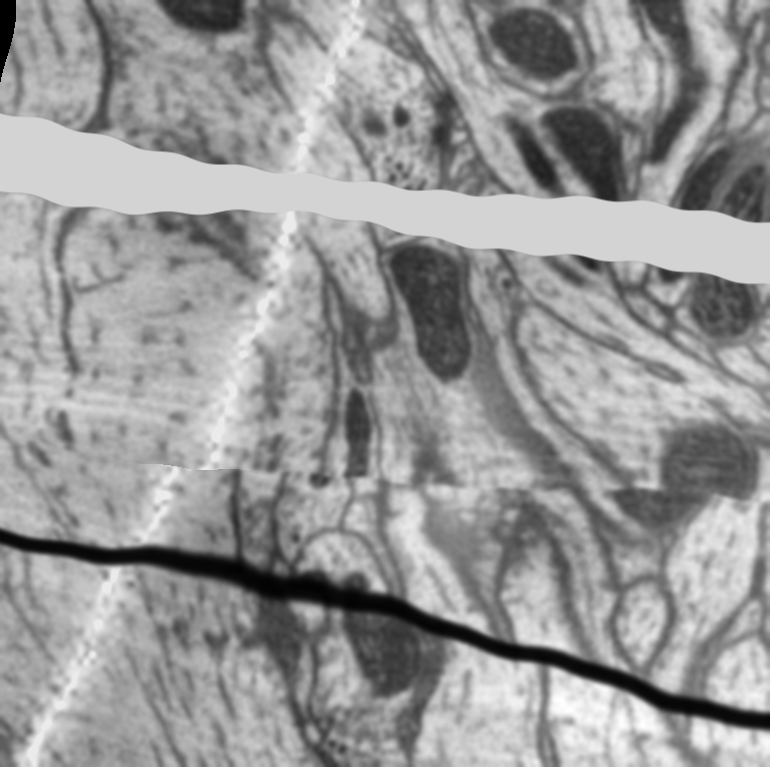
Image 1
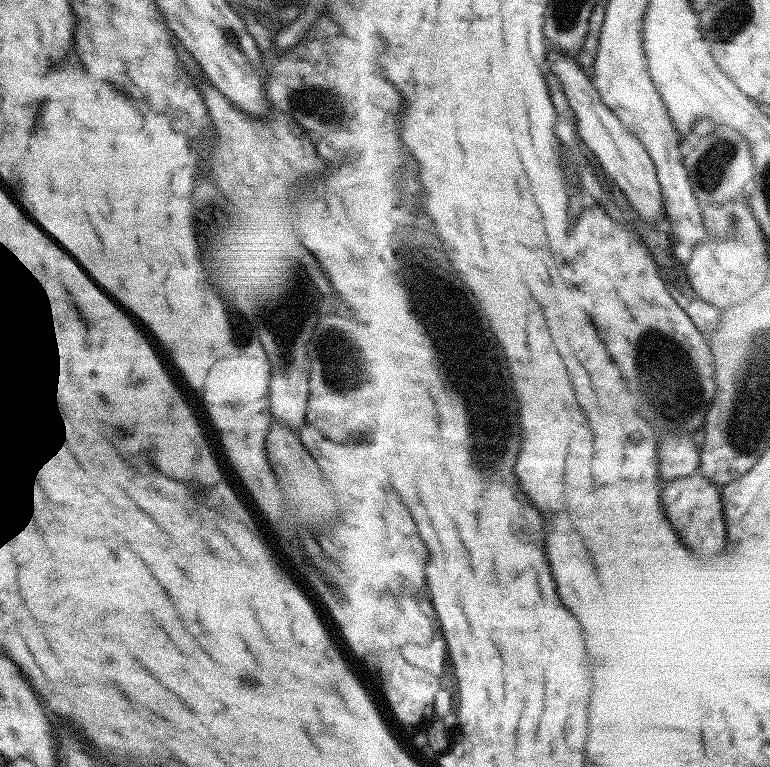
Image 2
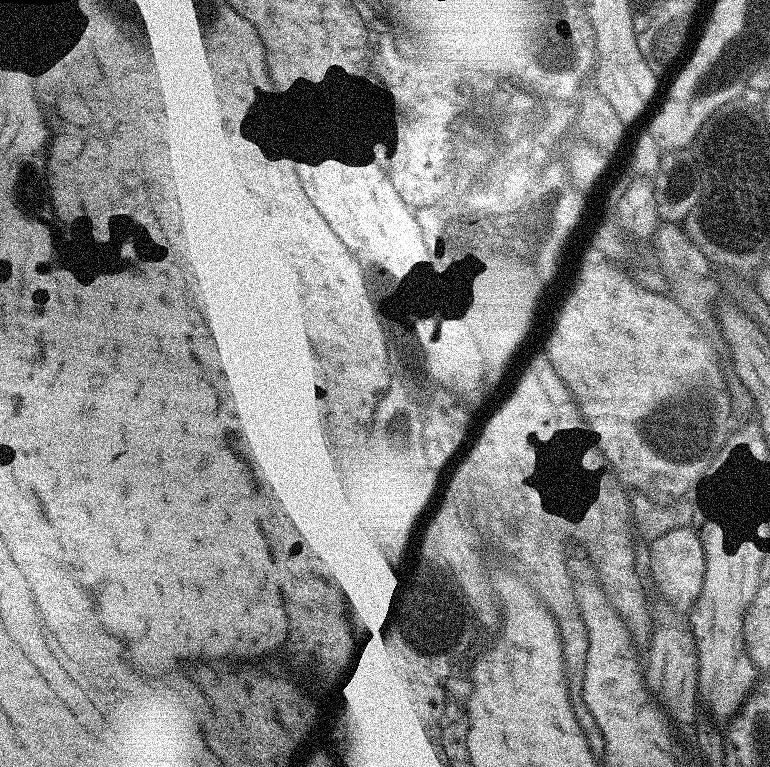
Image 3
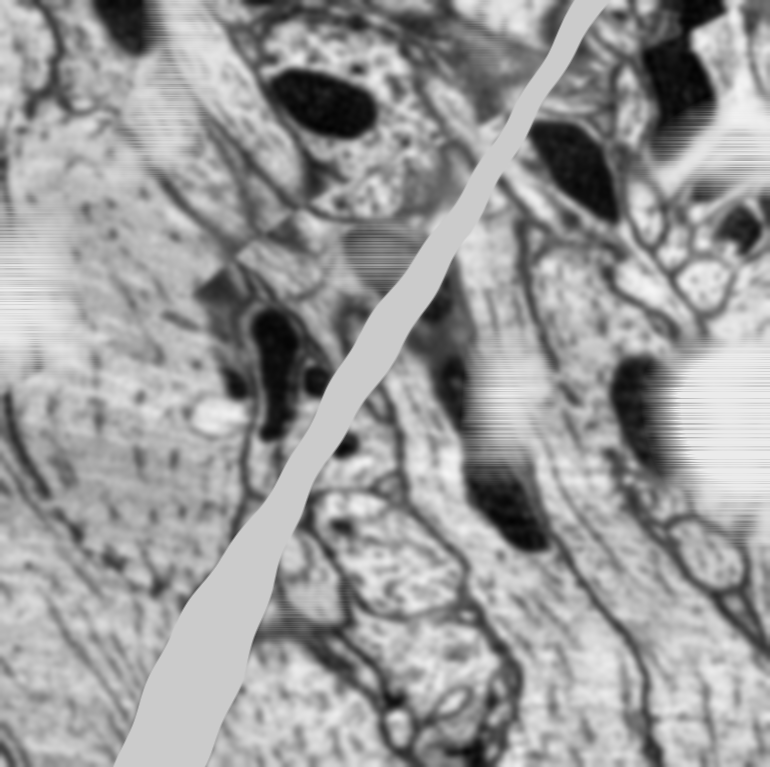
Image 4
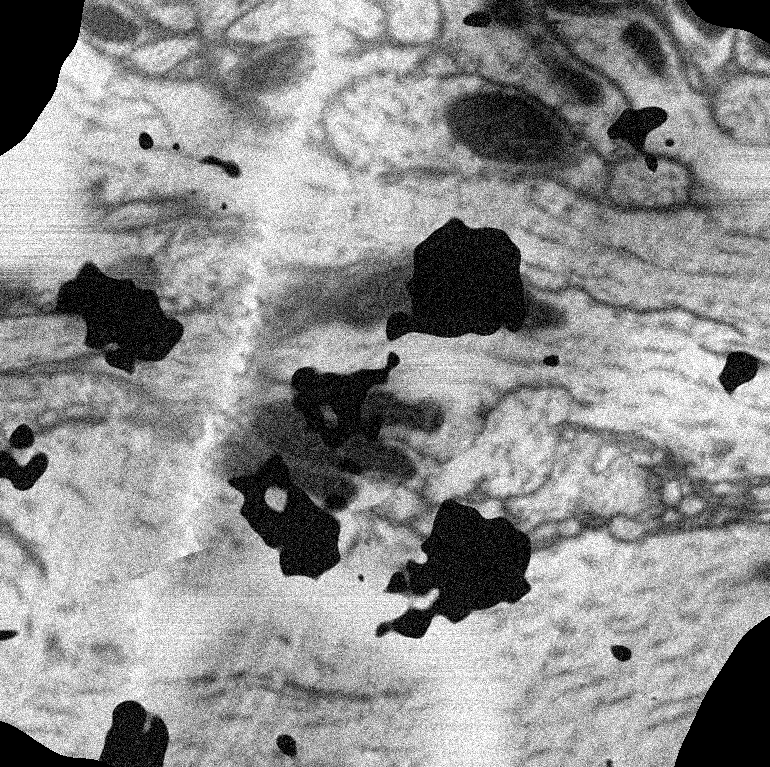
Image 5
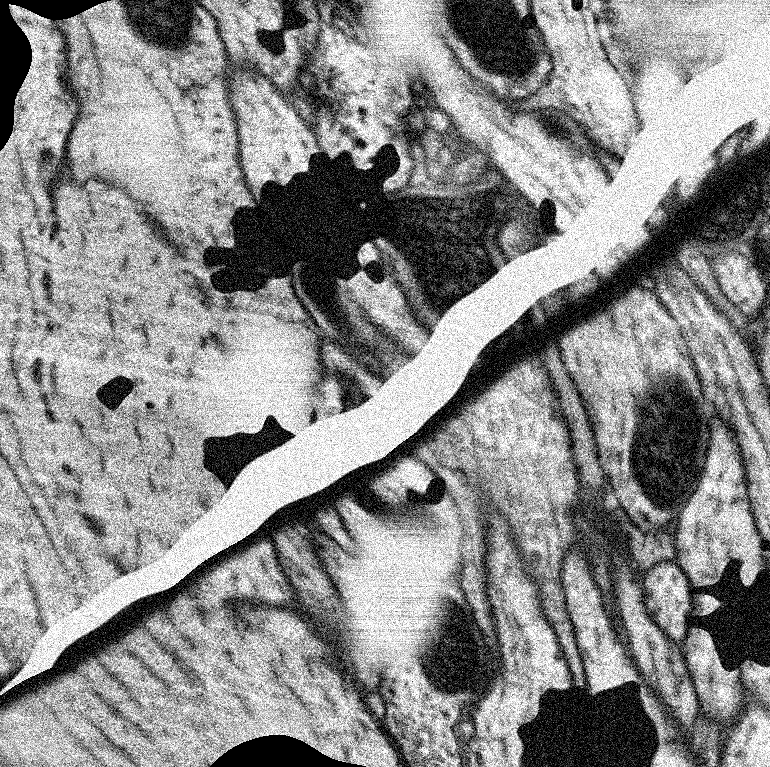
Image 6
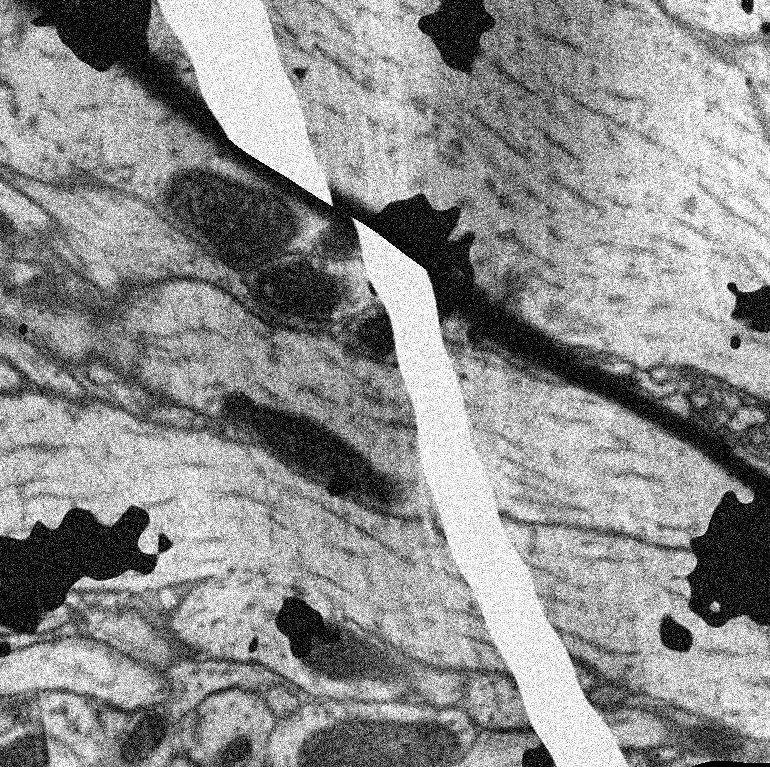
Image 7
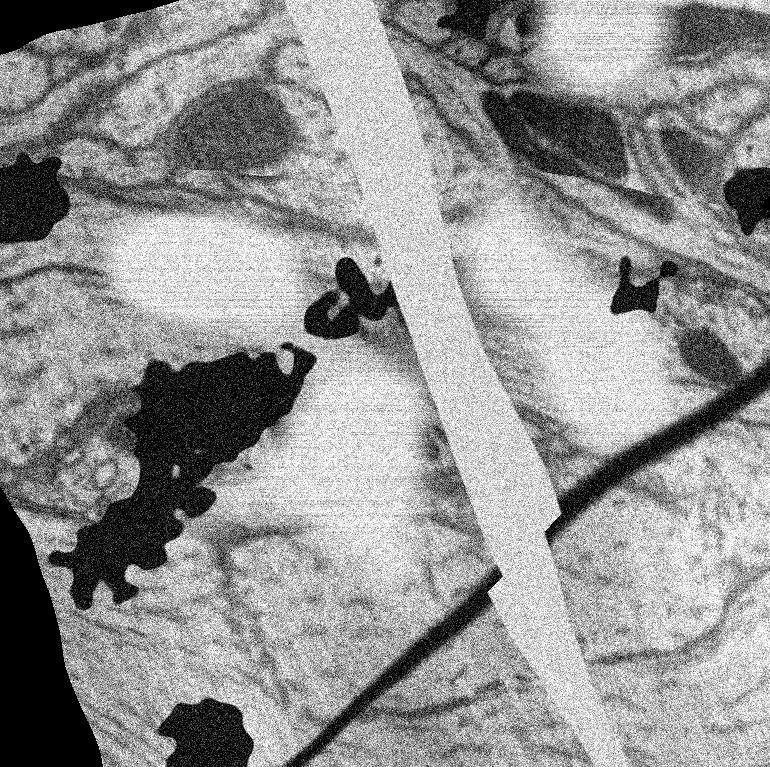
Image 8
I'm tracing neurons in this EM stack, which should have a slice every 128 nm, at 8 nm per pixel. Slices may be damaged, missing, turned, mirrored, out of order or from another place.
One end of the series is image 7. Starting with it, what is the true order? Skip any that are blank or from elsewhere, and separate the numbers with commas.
7, 2, 5, 4, 8, 1, 6, 3

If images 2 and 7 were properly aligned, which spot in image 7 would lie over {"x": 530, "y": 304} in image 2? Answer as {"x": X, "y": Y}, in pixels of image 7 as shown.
{"x": 289, "y": 518}

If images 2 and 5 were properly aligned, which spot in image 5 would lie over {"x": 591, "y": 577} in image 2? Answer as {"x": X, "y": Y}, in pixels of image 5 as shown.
{"x": 638, "y": 275}

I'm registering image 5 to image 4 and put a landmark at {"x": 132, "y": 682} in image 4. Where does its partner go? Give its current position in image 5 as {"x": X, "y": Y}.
{"x": 543, "y": 726}

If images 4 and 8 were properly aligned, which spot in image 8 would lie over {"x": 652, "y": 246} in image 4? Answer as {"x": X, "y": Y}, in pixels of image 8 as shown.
{"x": 492, "y": 68}

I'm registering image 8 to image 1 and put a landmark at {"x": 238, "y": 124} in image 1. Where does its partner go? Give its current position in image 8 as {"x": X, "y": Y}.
{"x": 695, "y": 459}

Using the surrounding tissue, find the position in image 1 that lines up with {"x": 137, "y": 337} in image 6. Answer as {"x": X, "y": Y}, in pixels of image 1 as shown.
{"x": 180, "y": 389}

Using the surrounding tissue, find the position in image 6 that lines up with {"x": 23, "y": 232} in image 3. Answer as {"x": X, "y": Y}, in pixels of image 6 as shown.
{"x": 30, "y": 206}

